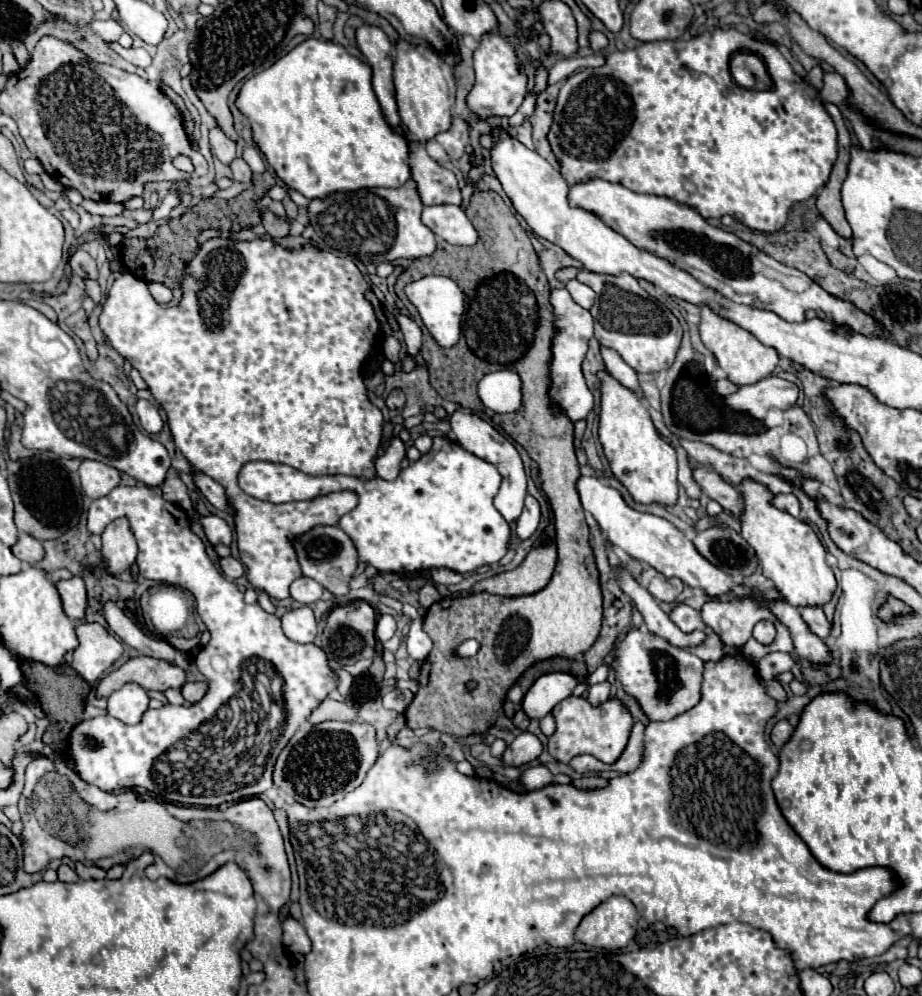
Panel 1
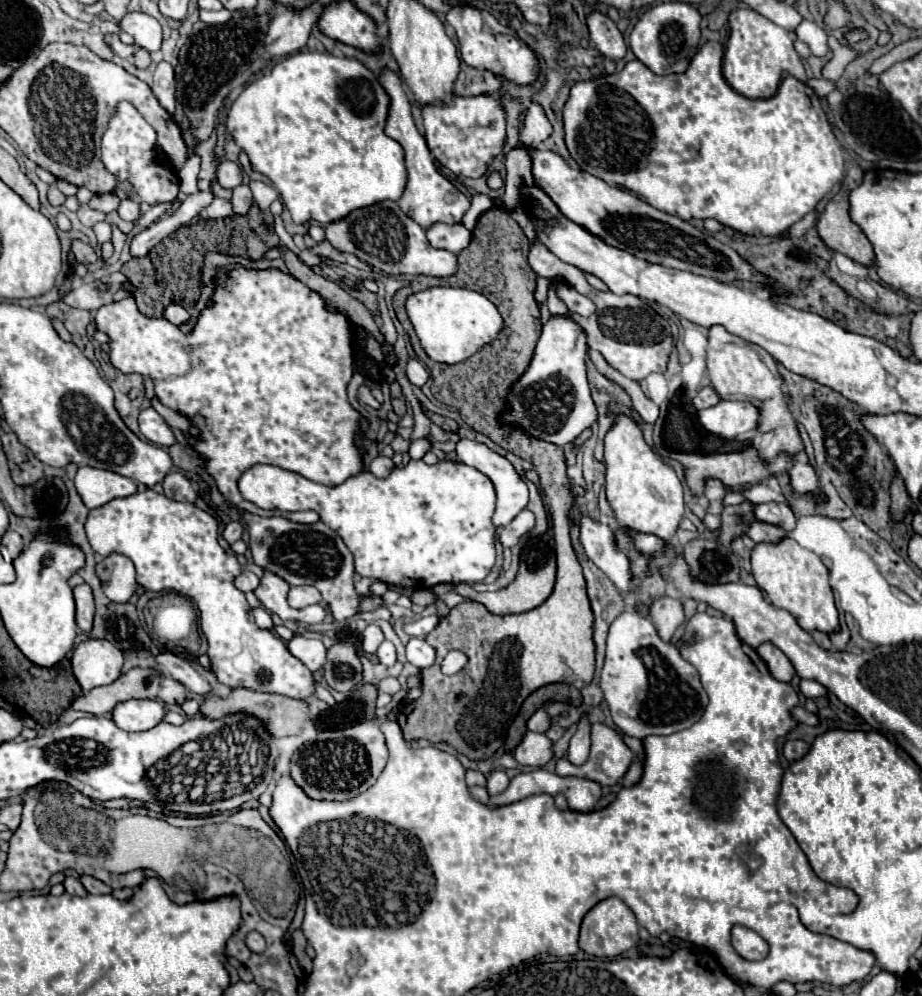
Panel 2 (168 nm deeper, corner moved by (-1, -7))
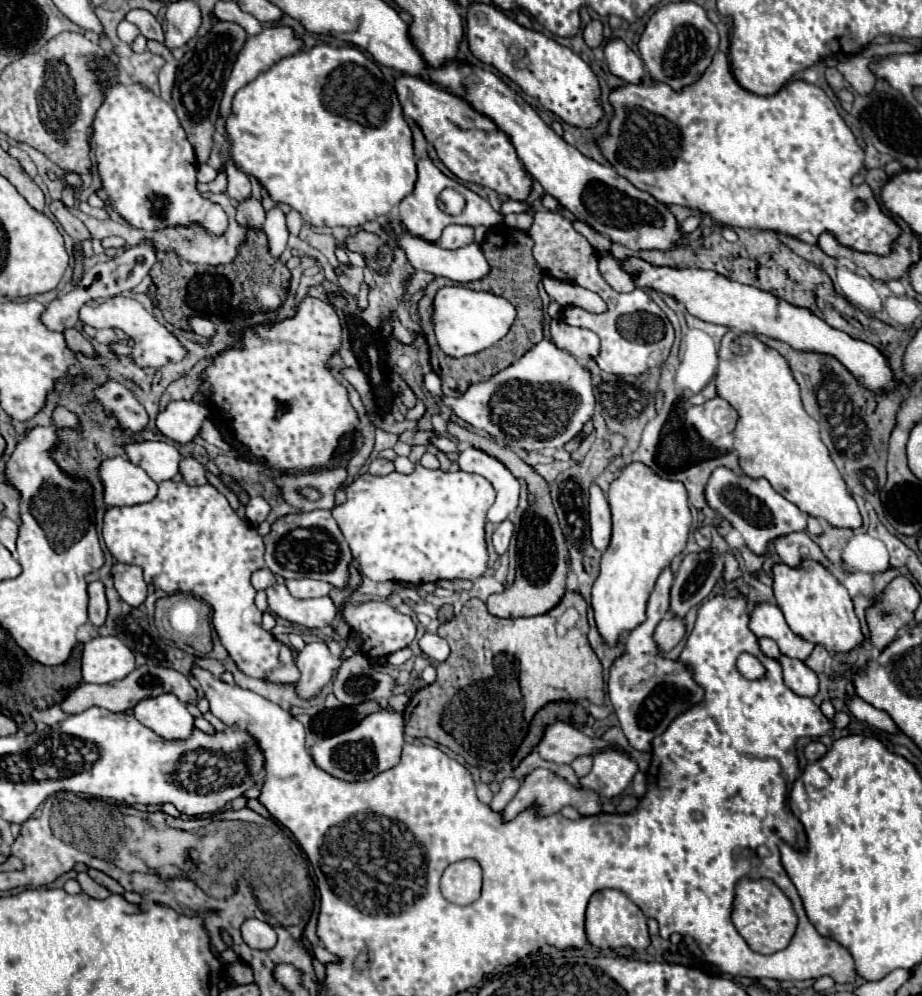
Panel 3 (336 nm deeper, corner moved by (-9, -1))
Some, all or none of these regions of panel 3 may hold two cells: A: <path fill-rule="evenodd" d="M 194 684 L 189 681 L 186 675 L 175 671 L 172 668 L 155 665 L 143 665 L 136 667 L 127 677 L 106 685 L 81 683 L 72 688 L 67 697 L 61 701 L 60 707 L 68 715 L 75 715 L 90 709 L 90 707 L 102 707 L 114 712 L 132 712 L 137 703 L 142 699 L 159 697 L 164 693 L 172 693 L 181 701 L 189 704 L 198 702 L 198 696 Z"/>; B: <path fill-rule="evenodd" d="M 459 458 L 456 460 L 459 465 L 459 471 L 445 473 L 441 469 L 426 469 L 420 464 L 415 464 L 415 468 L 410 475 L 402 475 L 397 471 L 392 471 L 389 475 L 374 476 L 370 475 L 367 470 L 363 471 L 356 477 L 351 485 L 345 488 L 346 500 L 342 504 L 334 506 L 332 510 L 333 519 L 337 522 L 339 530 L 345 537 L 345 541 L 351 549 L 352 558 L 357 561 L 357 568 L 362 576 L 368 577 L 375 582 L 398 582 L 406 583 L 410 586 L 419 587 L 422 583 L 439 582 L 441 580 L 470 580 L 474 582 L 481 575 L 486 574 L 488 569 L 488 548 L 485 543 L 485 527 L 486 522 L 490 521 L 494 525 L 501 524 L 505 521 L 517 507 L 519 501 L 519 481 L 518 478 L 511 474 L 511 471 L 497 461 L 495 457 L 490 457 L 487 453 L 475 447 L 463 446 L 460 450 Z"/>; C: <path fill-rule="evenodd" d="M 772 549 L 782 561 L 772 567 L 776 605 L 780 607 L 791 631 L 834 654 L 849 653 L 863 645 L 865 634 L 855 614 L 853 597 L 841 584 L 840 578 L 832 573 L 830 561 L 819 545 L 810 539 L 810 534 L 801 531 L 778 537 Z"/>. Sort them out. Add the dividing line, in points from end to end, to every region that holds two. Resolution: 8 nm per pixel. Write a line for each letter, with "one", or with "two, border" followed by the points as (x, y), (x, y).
A: one
B: two, border (460, 470), (480, 474), (492, 486), (495, 497), (486, 510), (486, 521)
C: two, border (781, 562), (796, 568), (804, 560), (812, 559), (829, 568)

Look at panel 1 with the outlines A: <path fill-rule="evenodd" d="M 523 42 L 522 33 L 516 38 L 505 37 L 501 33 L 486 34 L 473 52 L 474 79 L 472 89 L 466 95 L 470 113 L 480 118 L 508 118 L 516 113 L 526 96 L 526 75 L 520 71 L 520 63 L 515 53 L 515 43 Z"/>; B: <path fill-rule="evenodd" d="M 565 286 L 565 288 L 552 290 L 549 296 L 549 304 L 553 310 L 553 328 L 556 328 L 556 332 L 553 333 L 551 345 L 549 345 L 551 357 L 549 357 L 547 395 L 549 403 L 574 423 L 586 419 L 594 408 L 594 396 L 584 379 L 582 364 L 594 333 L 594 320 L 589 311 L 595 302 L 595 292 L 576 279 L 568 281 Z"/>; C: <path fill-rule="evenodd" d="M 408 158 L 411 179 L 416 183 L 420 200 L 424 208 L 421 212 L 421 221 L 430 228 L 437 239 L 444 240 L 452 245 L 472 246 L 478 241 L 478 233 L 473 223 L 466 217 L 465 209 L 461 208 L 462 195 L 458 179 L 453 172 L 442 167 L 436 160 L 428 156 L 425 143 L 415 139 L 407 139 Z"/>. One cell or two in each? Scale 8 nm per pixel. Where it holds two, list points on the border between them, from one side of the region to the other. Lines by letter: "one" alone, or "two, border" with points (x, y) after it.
A: one
B: two, border (564, 289), (579, 305), (588, 311)
C: two, border (459, 206), (451, 203), (442, 203), (426, 205), (424, 207)

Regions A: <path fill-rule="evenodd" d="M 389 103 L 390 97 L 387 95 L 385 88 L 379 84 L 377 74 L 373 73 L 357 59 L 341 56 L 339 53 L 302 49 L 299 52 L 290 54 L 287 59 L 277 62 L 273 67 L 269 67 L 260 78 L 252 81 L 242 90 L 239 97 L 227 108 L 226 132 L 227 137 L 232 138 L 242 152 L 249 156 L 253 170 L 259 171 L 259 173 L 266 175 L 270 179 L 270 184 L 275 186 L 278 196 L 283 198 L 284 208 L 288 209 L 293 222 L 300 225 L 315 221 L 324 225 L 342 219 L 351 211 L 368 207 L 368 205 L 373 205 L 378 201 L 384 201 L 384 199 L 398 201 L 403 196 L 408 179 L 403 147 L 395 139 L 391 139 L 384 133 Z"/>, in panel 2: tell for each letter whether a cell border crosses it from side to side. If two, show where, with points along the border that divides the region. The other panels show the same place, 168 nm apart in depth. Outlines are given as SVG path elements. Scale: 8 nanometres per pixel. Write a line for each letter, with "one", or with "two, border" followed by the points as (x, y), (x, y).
A: one

